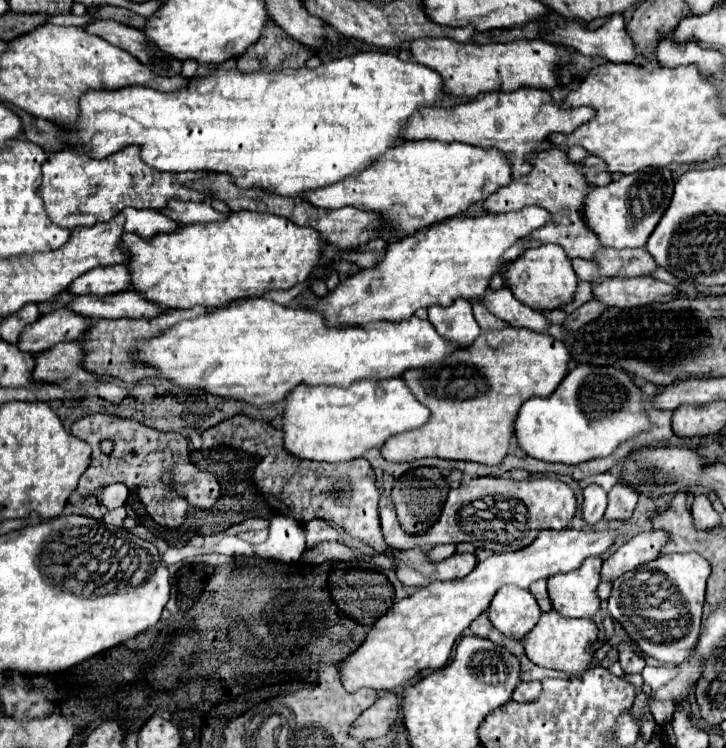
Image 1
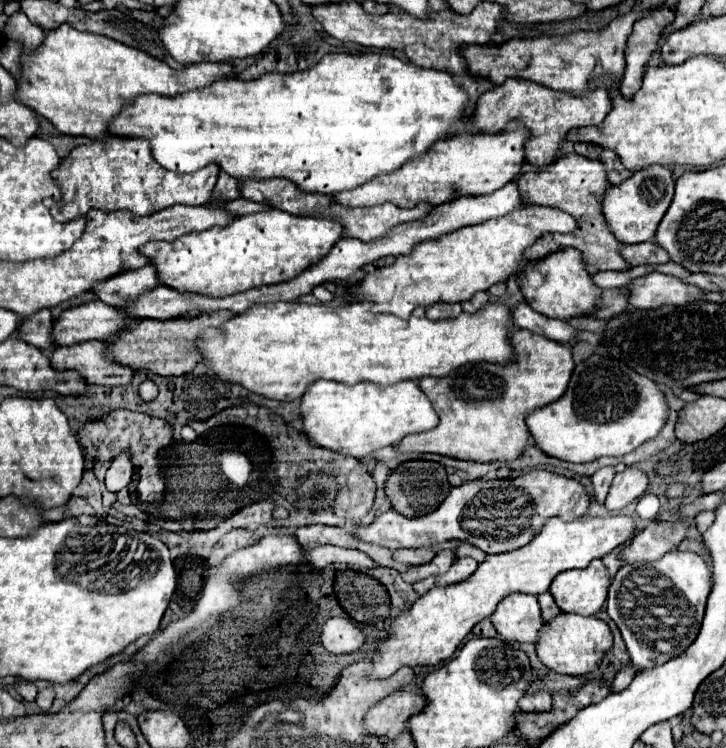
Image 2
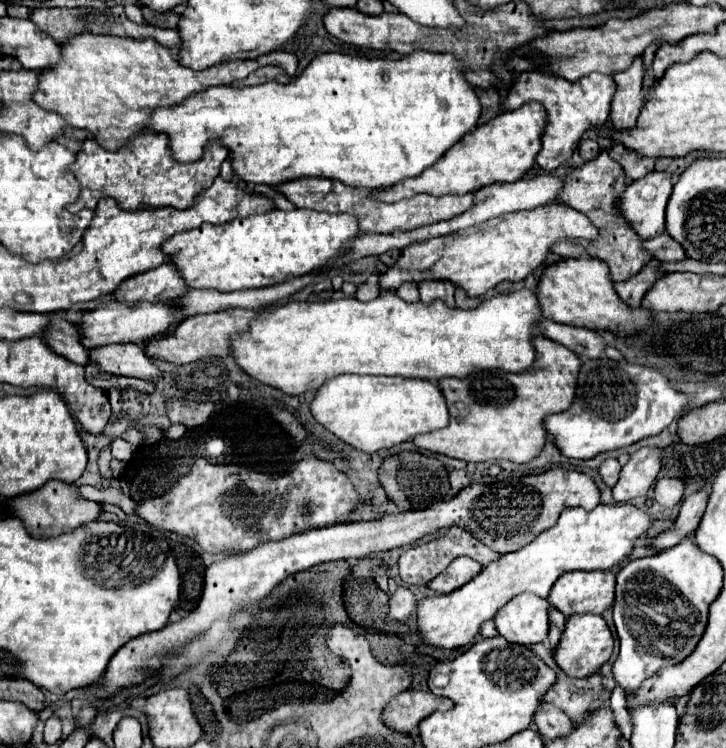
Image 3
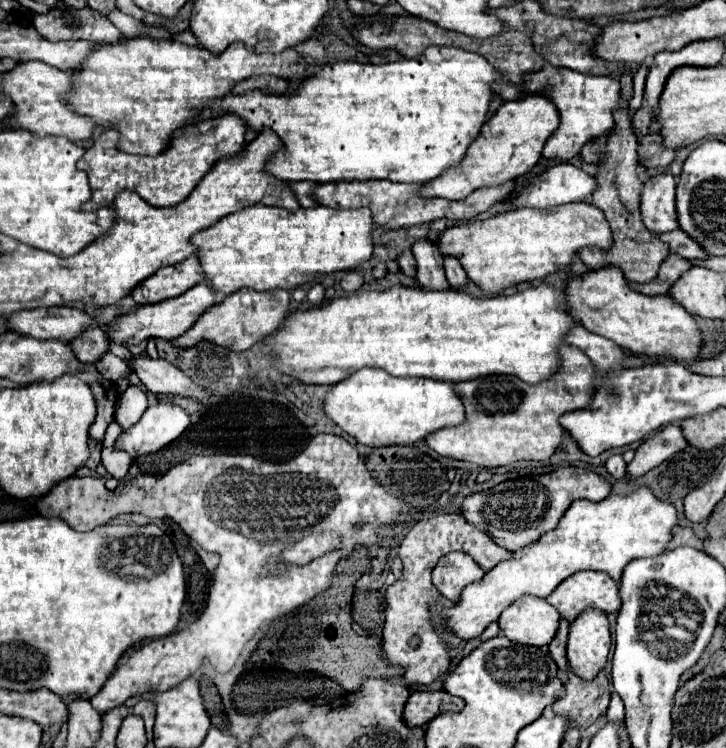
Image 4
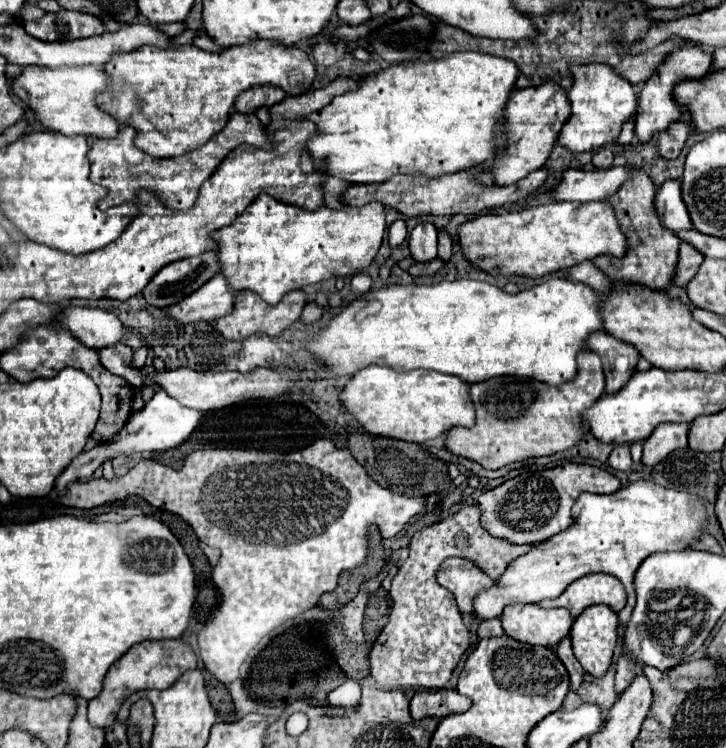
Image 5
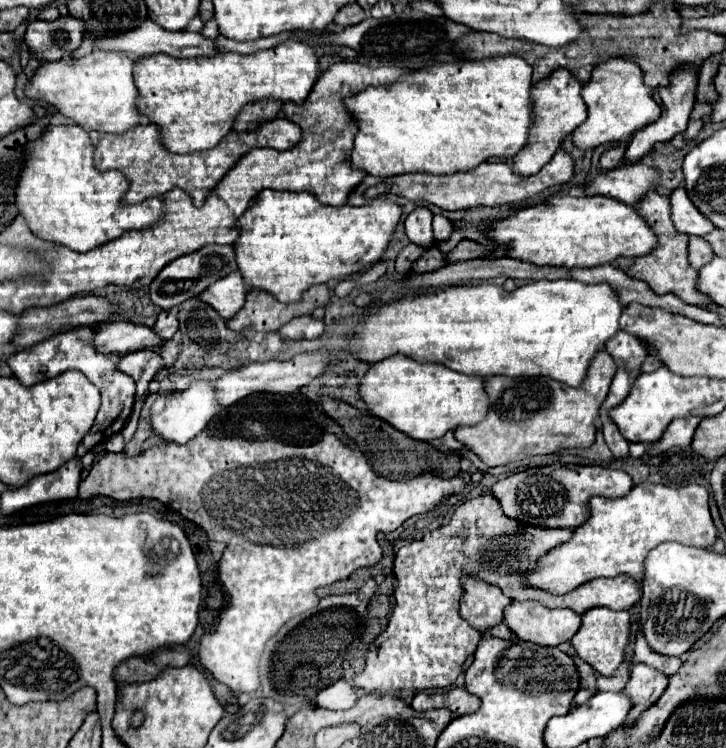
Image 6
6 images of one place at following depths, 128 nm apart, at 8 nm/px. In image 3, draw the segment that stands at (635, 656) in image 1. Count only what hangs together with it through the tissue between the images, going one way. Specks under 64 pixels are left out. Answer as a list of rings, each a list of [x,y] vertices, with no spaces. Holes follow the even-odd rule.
[[[614,686],[612,690],[612,696],[610,696],[610,704],[612,704],[612,710],[614,708],[624,708],[626,710],[626,694],[624,694],[624,688],[622,686]]]

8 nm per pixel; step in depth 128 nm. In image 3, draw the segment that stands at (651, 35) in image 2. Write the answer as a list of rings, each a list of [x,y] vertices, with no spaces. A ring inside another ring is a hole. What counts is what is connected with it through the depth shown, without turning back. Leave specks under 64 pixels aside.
[[[638,56],[628,70],[614,76],[614,82],[618,86],[614,100],[612,100],[612,112],[610,122],[616,128],[632,128],[636,124],[636,118],[642,110],[644,96],[642,96],[642,76],[644,76],[644,64],[642,56]]]

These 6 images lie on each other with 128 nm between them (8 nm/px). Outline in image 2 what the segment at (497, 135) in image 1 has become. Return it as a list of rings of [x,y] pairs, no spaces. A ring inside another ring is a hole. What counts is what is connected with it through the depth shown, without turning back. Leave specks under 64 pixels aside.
[[[506,80],[502,86],[494,86],[492,90],[484,92],[478,102],[472,116],[472,132],[474,134],[498,134],[504,132],[508,122],[518,120],[524,124],[524,128],[530,132],[530,138],[524,144],[524,158],[528,164],[546,168],[554,162],[558,144],[566,140],[566,134],[572,128],[580,126],[592,126],[600,124],[604,116],[610,112],[610,98],[604,88],[596,88],[586,96],[570,96],[566,92],[556,92],[546,86],[526,82],[526,80]]]

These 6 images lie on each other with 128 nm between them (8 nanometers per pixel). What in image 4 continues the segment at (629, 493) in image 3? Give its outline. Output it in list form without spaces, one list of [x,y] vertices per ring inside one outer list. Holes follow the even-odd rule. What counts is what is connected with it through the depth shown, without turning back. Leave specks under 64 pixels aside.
[[[666,426],[664,430],[656,432],[650,440],[646,440],[634,454],[634,460],[626,468],[628,480],[636,480],[650,472],[652,468],[660,466],[666,458],[676,454],[680,448],[686,446],[682,430],[678,426]]]

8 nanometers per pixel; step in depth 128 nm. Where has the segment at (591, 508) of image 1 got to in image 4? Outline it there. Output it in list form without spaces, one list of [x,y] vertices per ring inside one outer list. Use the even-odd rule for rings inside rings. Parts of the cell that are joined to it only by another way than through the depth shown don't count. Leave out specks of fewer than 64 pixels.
[[[620,454],[610,456],[608,462],[606,462],[606,470],[608,470],[608,474],[614,476],[616,480],[624,478],[624,476],[626,476],[626,462],[624,462],[624,458],[622,458]]]

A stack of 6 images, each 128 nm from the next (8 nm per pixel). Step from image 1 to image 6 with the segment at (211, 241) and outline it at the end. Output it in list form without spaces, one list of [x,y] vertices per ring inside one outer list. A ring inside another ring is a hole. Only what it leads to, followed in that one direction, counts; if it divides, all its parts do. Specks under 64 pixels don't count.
[[[264,190],[256,196],[252,206],[236,222],[236,228],[240,230],[240,236],[234,242],[236,264],[240,274],[244,276],[246,286],[270,292],[280,302],[300,300],[302,292],[314,284],[324,284],[332,278],[342,280],[346,276],[360,272],[362,268],[374,266],[386,250],[400,220],[400,214],[402,212],[398,204],[382,198],[376,198],[364,206],[344,204],[340,208],[332,208],[320,204],[308,192]]]

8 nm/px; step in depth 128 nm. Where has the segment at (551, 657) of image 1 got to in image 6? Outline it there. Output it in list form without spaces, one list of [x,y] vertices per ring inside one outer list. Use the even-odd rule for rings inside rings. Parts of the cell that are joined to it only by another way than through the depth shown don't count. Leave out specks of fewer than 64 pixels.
[[[592,608],[582,614],[580,630],[570,640],[576,654],[588,662],[598,674],[610,676],[624,660],[624,648],[628,644],[630,634],[630,614],[626,610],[610,610],[610,608]]]

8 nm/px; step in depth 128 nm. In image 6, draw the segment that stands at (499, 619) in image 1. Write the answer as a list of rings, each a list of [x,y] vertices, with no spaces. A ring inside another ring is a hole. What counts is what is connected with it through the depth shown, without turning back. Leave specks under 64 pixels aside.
[[[510,602],[504,622],[520,640],[540,646],[570,642],[580,628],[580,616],[568,608],[544,608],[538,602]]]

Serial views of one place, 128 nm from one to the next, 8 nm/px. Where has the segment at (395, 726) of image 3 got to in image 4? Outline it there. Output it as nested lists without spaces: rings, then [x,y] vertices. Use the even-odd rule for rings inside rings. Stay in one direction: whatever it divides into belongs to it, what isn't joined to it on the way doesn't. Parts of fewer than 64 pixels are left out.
[[[416,690],[406,700],[402,718],[408,728],[426,726],[434,716],[442,712],[458,712],[464,706],[464,700],[450,696],[448,692],[430,692],[430,690]]]

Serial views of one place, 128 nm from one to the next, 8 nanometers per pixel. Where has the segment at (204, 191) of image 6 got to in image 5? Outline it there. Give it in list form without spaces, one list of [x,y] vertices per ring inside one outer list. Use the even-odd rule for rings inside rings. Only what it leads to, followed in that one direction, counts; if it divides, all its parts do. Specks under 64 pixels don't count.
[[[232,112],[228,118],[228,124],[204,146],[176,158],[152,158],[134,146],[134,138],[136,138],[136,130],[130,126],[122,126],[116,138],[96,140],[94,146],[88,150],[88,160],[92,168],[90,180],[108,190],[108,198],[100,202],[100,206],[104,208],[112,206],[112,196],[124,198],[128,192],[136,192],[144,188],[152,192],[154,196],[158,196],[164,202],[164,206],[172,210],[176,208],[188,210],[196,202],[200,184],[212,176],[216,166],[224,160],[224,156],[230,150],[234,150],[240,144],[254,144],[254,146],[264,146],[264,148],[270,146],[266,128],[260,124],[260,120],[254,114],[240,114],[240,112]]]

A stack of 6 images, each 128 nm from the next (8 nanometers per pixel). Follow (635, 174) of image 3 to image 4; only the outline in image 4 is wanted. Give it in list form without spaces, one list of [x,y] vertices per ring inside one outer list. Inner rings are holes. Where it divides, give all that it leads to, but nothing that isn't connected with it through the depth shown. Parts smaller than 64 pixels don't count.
[[[648,134],[638,140],[638,166],[642,168],[666,168],[674,160],[676,150],[662,146],[660,134]]]

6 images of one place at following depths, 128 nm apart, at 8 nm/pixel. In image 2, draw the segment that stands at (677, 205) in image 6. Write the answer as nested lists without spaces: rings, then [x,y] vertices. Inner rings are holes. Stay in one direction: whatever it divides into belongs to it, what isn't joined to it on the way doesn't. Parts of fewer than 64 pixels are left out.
[[[648,166],[634,172],[628,180],[610,186],[604,192],[602,214],[614,238],[620,244],[642,244],[652,242],[656,228],[668,210],[674,196],[674,178],[670,166]]]

